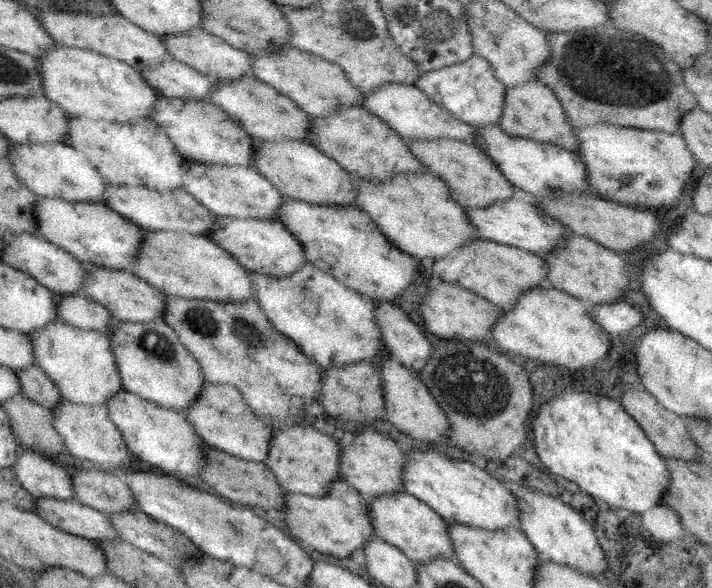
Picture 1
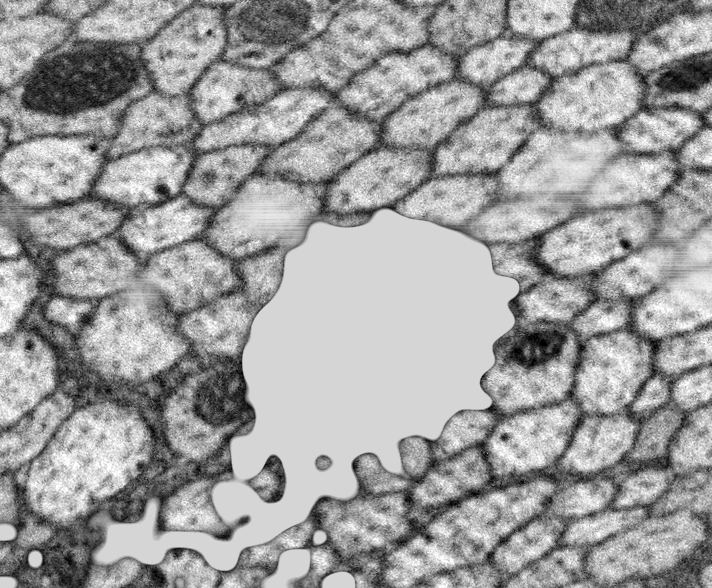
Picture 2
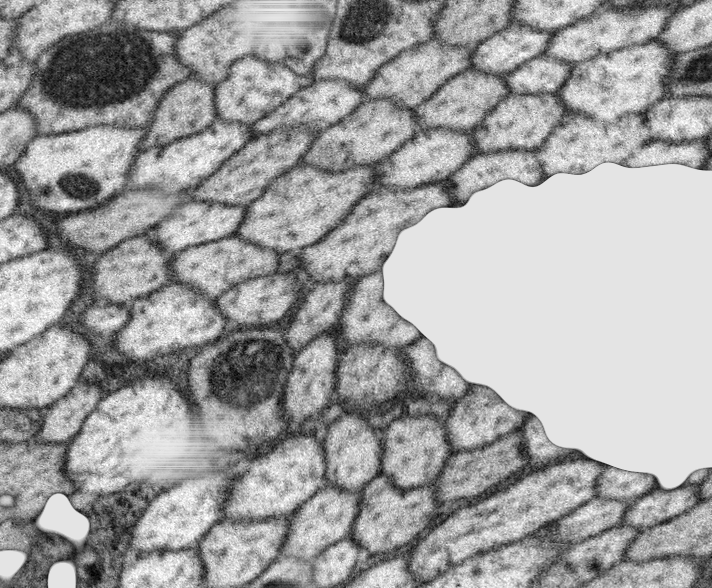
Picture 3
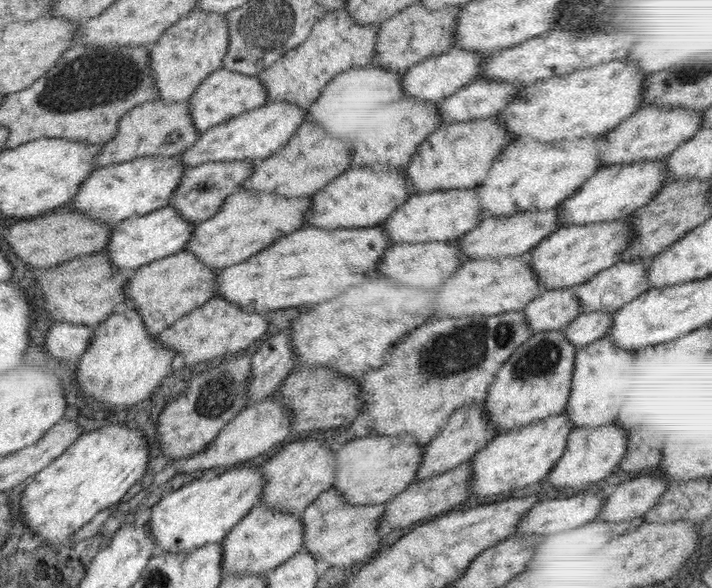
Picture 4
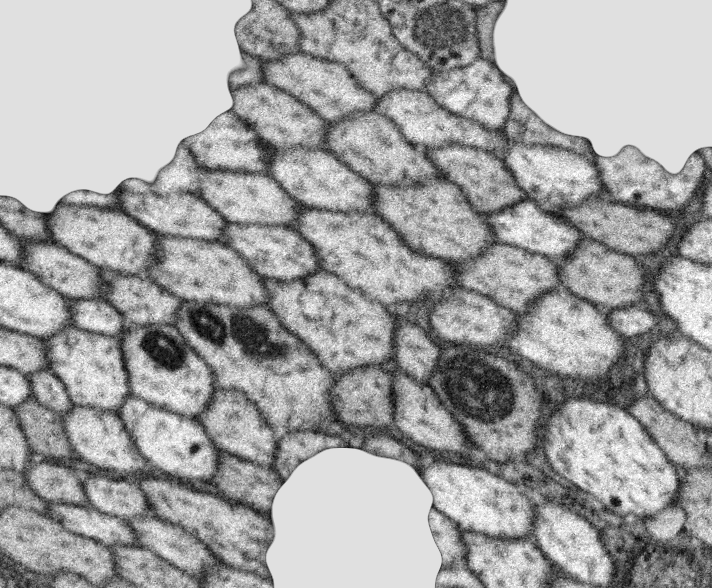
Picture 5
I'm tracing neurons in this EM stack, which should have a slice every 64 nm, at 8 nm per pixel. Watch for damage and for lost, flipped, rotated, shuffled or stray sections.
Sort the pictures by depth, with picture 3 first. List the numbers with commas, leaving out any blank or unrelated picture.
3, 1, 5, 2, 4

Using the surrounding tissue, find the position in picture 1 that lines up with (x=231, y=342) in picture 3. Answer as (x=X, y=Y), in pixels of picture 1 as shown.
(x=476, y=349)

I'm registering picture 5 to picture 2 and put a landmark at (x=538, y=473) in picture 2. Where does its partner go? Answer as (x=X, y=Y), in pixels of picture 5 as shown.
(x=177, y=481)

